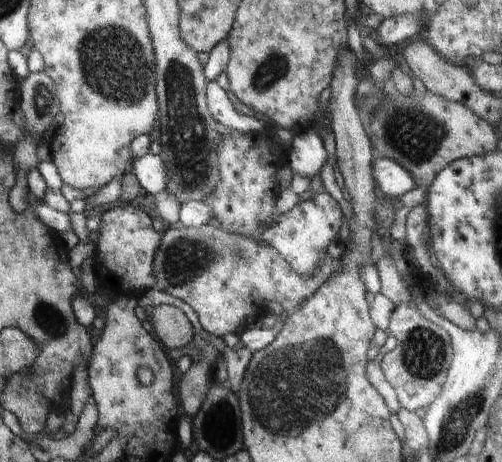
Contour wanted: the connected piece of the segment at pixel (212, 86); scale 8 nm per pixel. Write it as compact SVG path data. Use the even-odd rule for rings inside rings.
M216 79L207 83L206 97L207 107L209 107L211 115L224 126L230 127L243 134L263 132L266 122L264 120L257 120L253 116L237 113L226 91L219 86Z

